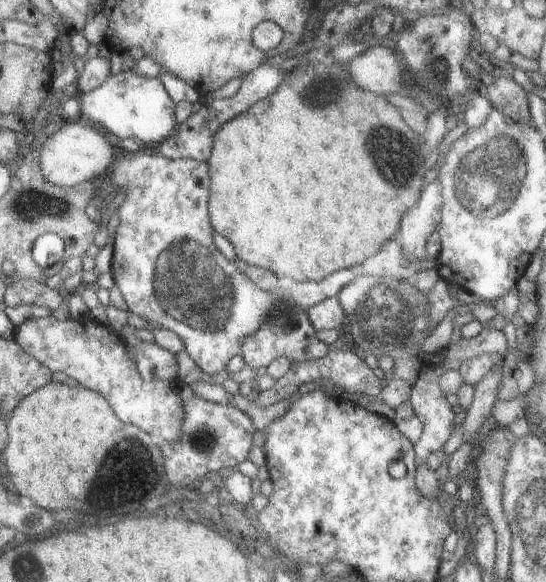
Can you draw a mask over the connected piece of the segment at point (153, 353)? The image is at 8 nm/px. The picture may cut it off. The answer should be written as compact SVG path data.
M123 326L119 332L121 339L126 339L128 344L136 350L137 374L143 379L177 381L177 364L172 352L156 345L154 341L142 342L135 334Z

